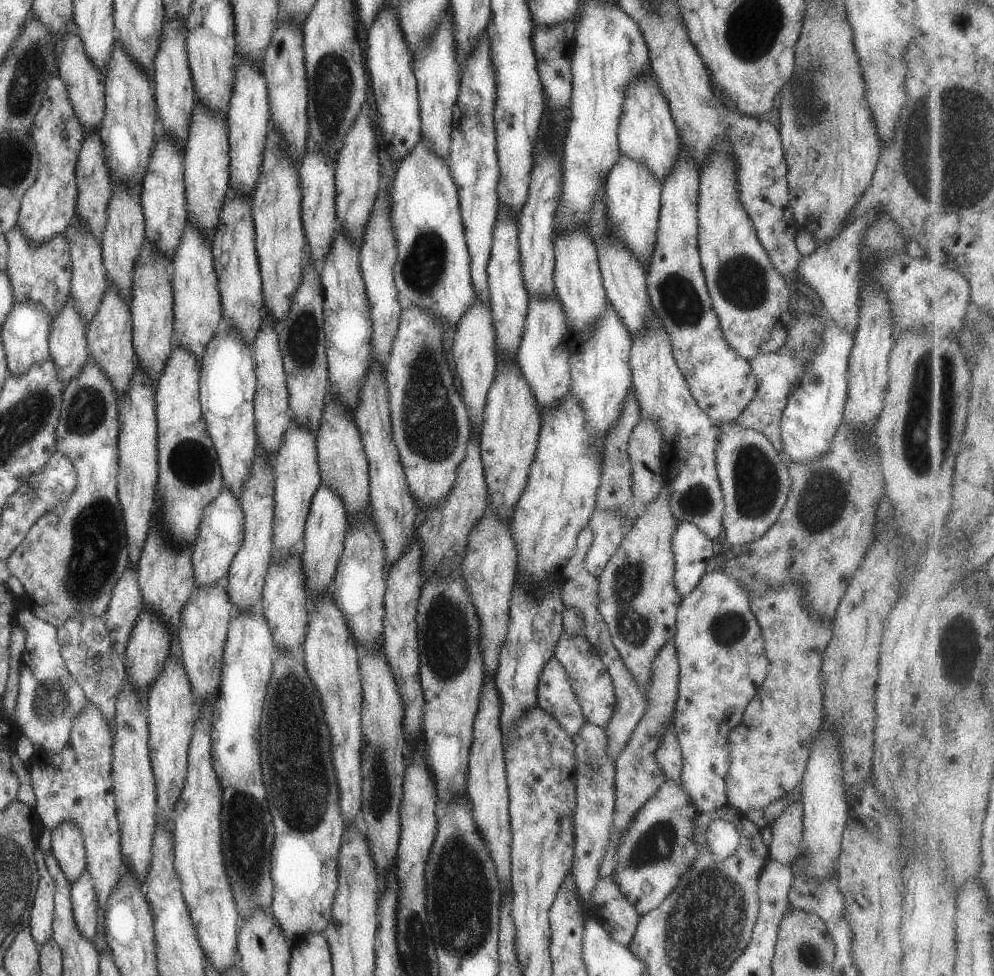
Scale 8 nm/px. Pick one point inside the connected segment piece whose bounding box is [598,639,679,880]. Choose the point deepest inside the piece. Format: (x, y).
(638, 776)

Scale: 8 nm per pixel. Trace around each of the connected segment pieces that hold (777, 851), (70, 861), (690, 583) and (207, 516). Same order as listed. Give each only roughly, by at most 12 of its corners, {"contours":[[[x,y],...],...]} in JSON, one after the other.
{"contours":[[[802,801],[769,825],[768,858],[789,865],[801,847]],[[65,820],[50,849],[67,882],[85,872],[83,836]],[[692,523],[671,534],[675,593],[701,581],[713,542]],[[223,486],[191,544],[194,583],[227,576],[243,513]]]}

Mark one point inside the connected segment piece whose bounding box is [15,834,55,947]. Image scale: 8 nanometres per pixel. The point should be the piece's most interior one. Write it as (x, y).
(41, 914)

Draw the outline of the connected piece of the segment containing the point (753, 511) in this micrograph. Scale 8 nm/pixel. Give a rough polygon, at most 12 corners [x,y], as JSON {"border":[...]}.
{"border":[[722,423],[715,450],[731,546],[776,523],[787,461],[760,434]]}

